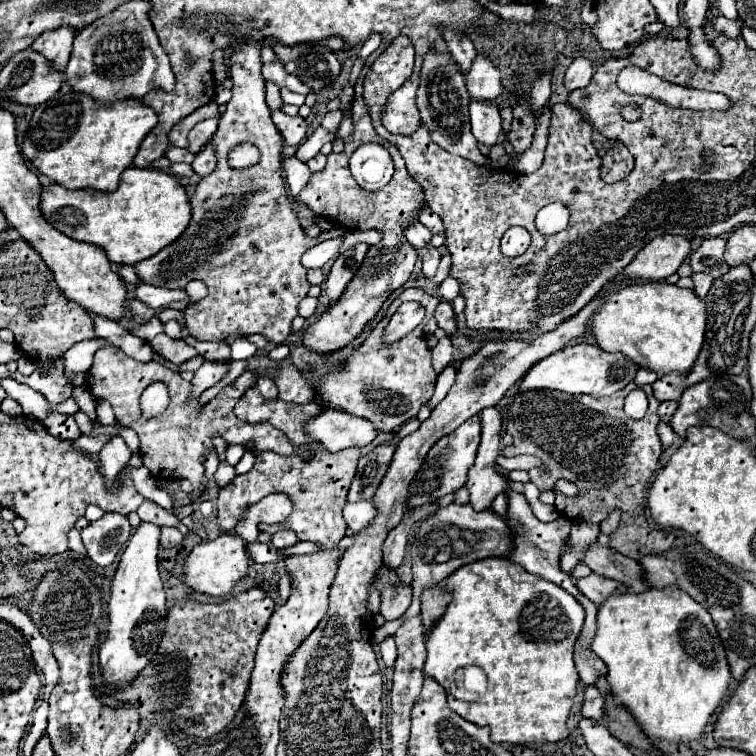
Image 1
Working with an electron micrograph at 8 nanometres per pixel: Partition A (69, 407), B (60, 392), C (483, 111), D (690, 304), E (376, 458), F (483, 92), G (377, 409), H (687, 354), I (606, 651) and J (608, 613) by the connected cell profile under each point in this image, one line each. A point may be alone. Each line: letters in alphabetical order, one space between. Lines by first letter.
A
B
C
D H
E
F
G
I J

